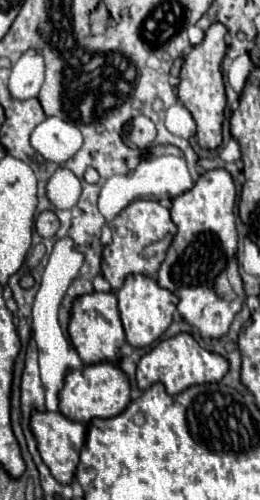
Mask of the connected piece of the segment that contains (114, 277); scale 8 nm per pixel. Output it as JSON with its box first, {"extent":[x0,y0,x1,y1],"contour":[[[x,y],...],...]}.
{"extent":[102,200,176,290],"contour":[[[134,200],[110,222],[110,230],[112,242],[102,250],[102,276],[114,290],[118,290],[128,274],[156,274],[176,226],[170,220],[168,208],[160,206],[156,200]]]}

